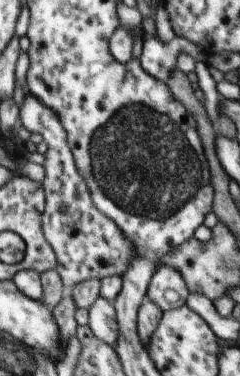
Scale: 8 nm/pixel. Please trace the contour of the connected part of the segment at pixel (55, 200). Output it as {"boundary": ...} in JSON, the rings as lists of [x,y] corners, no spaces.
{"boundary":[[[31,91],[24,94],[19,124],[29,132],[39,132],[47,143],[46,162],[42,166],[45,178],[42,180],[47,193],[47,208],[43,214],[44,237],[52,245],[59,263],[56,271],[60,274],[65,292],[81,281],[92,278],[123,276],[129,268],[135,253],[135,245],[125,236],[120,226],[103,214],[93,204],[87,183],[79,174],[72,147],[61,119],[56,112],[46,107]]]}

